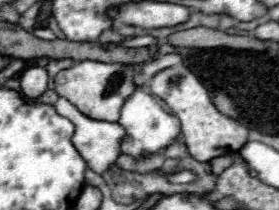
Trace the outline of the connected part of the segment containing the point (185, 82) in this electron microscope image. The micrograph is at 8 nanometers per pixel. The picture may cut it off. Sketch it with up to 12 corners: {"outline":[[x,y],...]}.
{"outline":[[184,65],[158,71],[150,93],[180,119],[196,161],[238,153],[248,129],[222,115]]}

